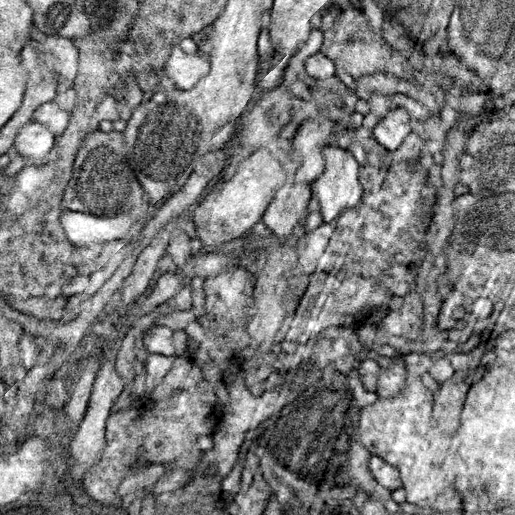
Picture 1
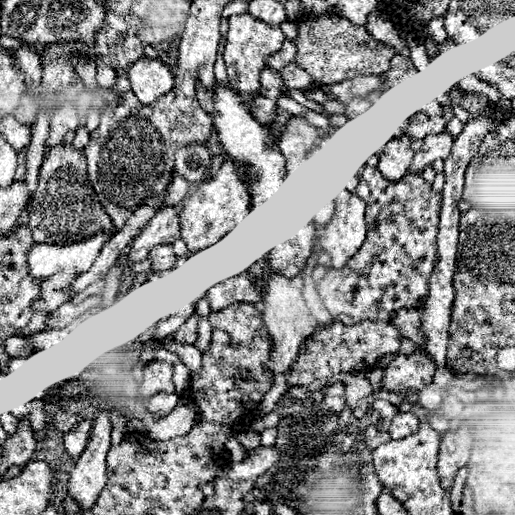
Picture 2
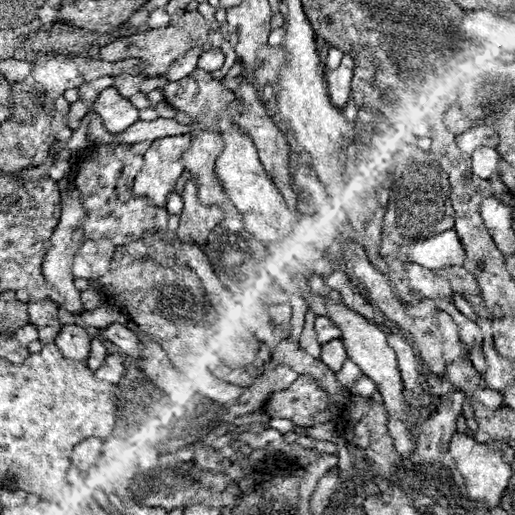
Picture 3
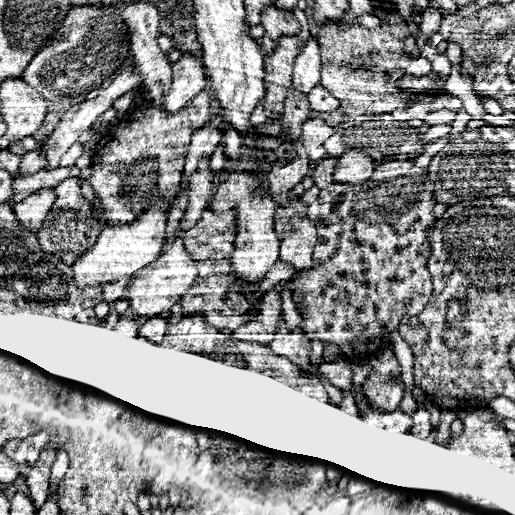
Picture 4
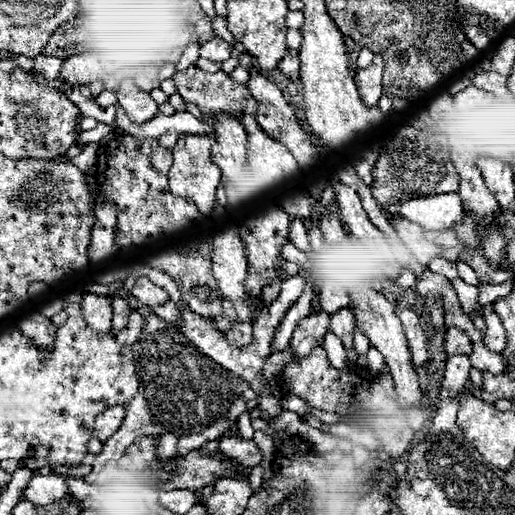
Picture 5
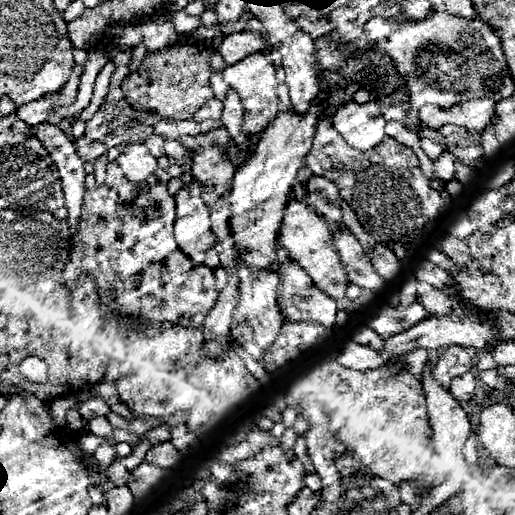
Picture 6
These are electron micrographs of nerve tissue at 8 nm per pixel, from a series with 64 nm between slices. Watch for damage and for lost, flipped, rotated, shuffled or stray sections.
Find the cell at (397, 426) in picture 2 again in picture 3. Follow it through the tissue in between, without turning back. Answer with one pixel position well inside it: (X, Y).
(74, 343)

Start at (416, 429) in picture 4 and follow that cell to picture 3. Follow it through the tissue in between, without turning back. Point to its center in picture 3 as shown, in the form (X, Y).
(25, 336)

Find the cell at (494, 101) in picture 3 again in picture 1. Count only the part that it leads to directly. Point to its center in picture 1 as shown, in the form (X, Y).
(61, 55)

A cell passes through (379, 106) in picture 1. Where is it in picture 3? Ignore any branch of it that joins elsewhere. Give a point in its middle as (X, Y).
(129, 83)

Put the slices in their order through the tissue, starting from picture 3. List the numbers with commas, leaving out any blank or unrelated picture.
3, 5, 1, 2, 6, 4

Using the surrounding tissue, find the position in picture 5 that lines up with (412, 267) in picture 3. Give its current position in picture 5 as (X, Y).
(413, 227)

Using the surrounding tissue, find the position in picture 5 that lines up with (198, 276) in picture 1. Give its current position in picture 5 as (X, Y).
(296, 214)

